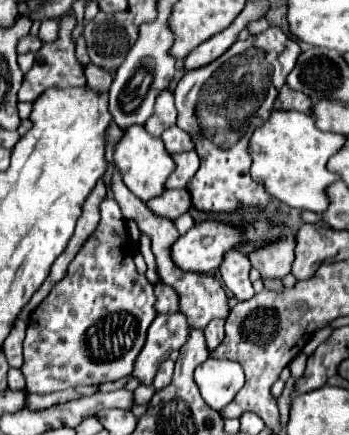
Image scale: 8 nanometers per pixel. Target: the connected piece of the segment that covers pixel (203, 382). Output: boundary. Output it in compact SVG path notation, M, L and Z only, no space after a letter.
M207 358L195 368L195 382L201 396L213 410L223 410L245 384L243 368L233 360Z

